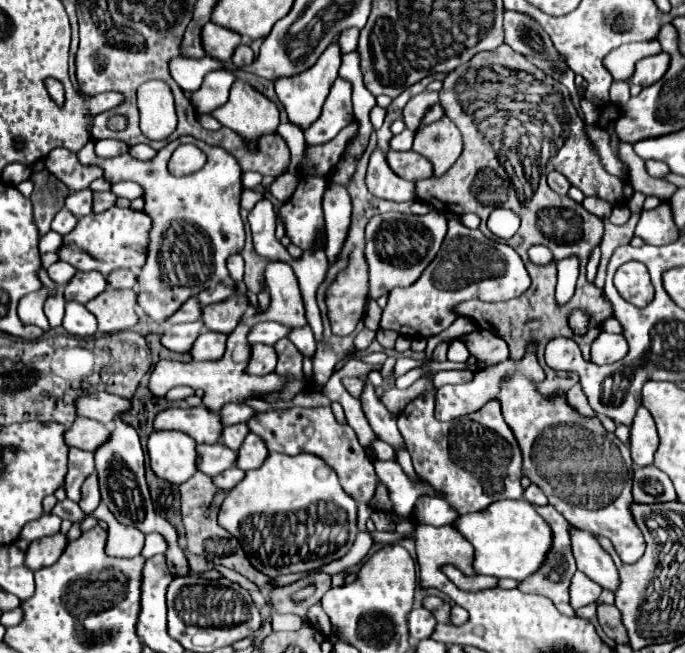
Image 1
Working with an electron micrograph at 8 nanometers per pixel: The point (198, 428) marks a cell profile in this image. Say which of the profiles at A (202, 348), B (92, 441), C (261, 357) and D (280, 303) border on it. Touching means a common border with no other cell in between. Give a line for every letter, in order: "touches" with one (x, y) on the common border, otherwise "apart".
A: apart
B: apart
C: apart
D: apart

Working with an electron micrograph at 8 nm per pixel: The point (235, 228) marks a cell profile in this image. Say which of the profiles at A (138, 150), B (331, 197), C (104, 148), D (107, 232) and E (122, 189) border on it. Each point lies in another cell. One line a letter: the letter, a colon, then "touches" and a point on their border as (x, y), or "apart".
A: touches (141, 160)
B: apart
C: touches (109, 157)
D: touches (149, 238)
E: touches (132, 181)

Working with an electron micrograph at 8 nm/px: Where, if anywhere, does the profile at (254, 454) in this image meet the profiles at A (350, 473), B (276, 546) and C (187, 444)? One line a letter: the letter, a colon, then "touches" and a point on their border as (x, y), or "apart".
A: touches (262, 439)
B: touches (260, 466)
C: apart

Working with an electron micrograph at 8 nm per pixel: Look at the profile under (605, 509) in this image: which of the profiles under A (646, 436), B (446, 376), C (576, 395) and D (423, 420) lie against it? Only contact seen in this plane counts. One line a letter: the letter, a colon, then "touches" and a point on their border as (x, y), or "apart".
A: touches (631, 455)
B: touches (457, 383)
C: touches (575, 408)
D: touches (477, 411)

